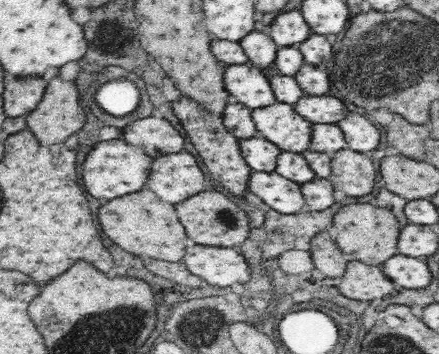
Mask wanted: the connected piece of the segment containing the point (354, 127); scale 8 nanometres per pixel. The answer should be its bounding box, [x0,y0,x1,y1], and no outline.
[336,112,381,155]

